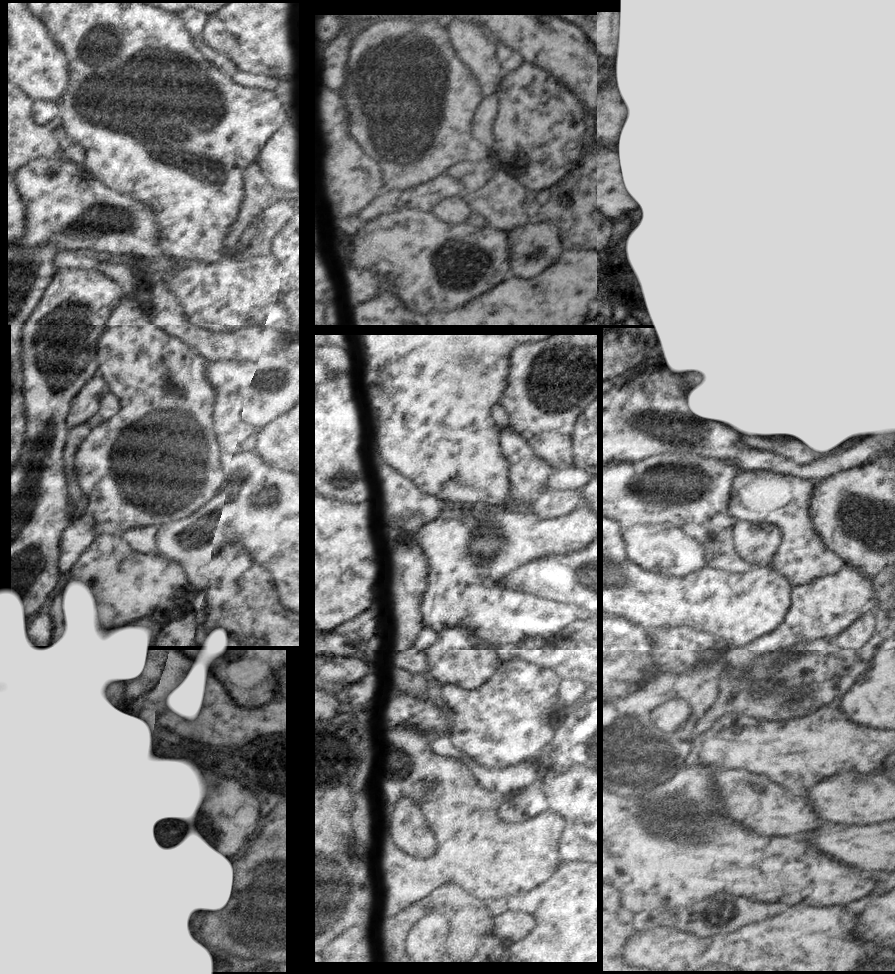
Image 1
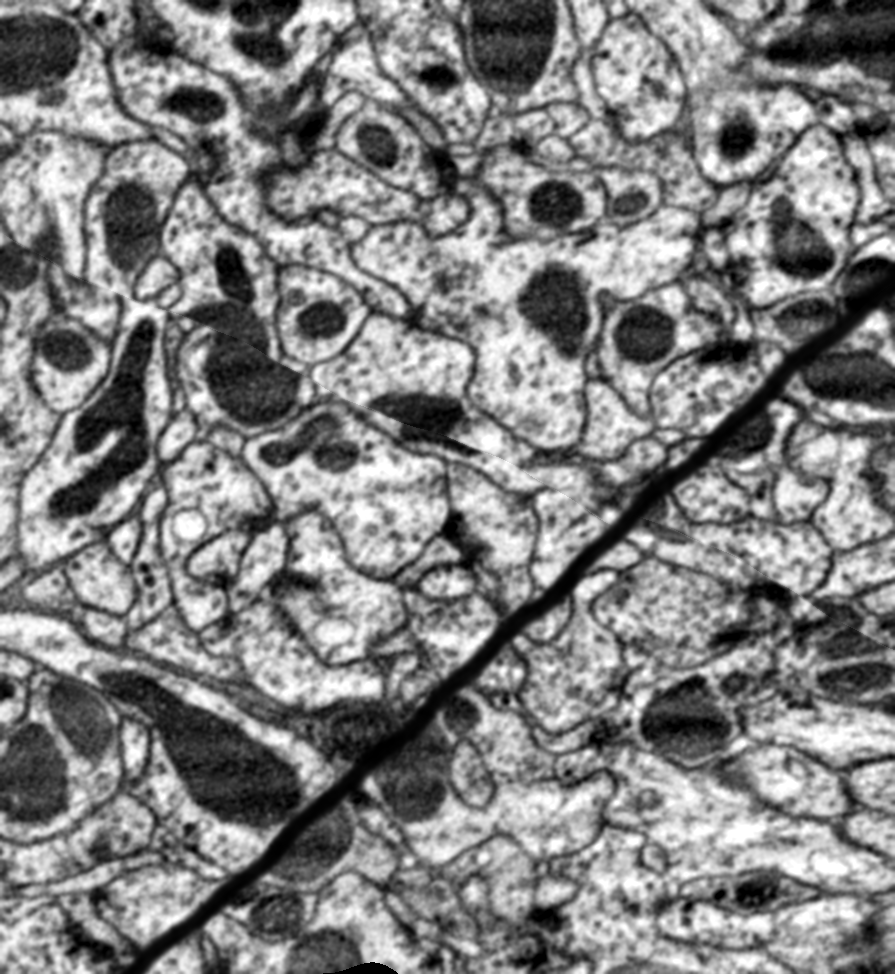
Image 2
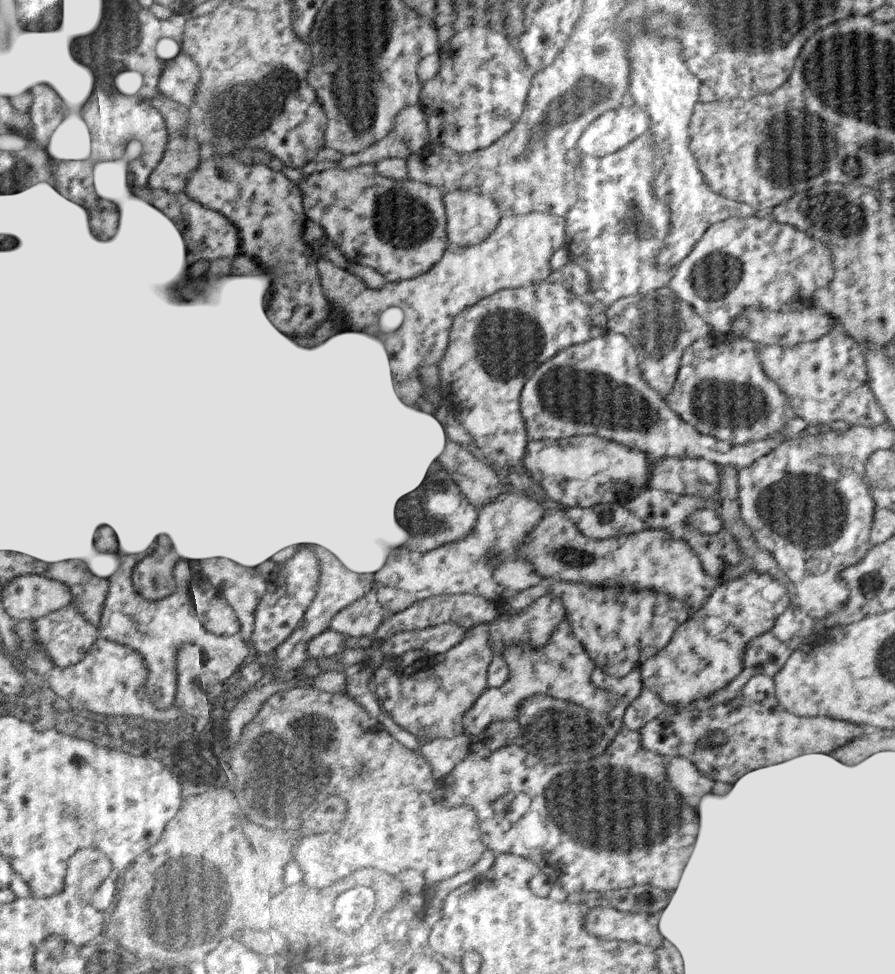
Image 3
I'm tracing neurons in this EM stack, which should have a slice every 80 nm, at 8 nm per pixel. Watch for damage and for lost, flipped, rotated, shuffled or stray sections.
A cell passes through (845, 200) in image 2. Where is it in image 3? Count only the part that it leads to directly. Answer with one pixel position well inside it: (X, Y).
(614, 233)

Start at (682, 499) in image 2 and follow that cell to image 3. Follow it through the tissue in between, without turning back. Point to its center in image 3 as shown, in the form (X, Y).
(602, 522)

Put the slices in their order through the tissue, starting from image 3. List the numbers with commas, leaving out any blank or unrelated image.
3, 1, 2

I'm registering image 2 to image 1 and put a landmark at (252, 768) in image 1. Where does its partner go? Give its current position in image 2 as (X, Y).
(329, 728)

